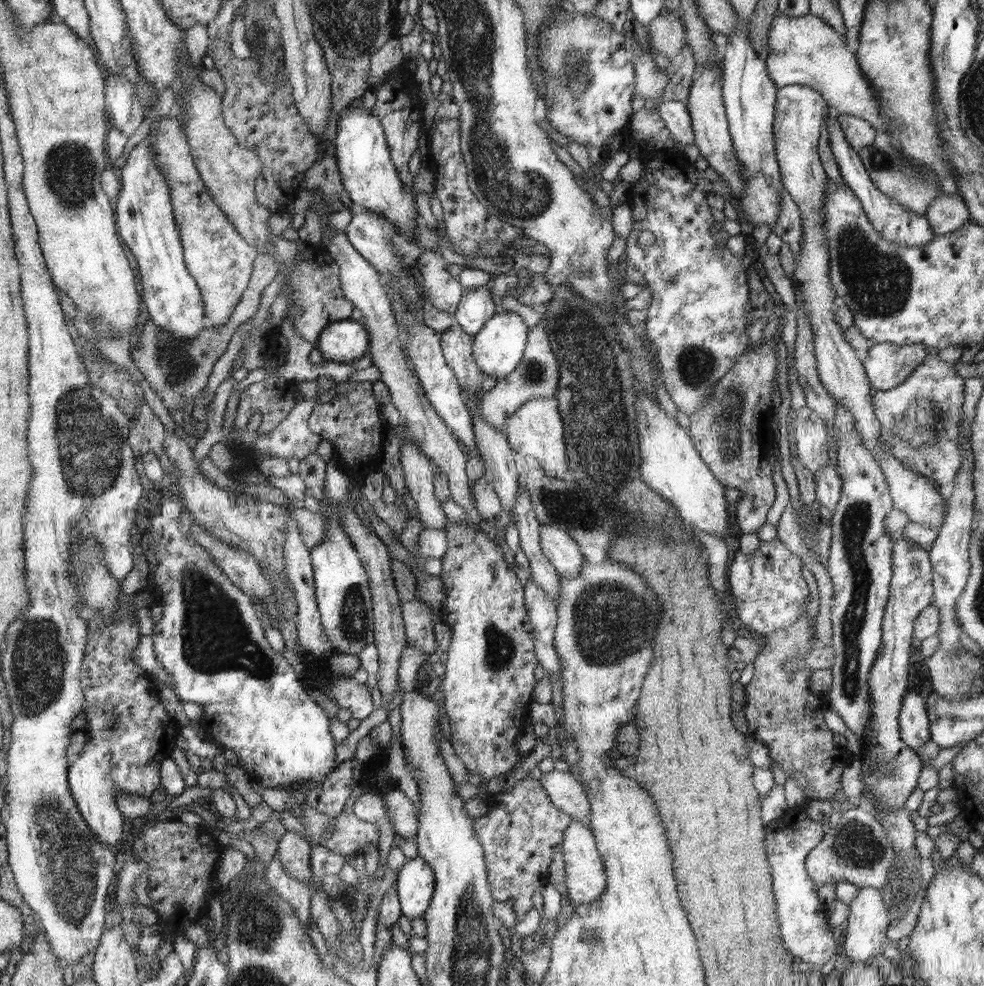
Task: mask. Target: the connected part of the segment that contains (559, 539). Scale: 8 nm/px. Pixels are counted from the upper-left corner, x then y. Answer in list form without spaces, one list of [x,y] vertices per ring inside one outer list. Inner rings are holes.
[[[558,522],[541,524],[540,544],[542,552],[560,576],[573,579],[579,575],[584,560],[580,545]]]

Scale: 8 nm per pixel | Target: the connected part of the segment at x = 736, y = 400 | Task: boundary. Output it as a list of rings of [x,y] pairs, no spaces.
[[[762,341],[756,348],[750,347],[744,356],[740,356],[726,372],[726,376],[718,379],[713,391],[707,396],[703,407],[700,407],[690,419],[689,435],[694,446],[700,453],[701,459],[708,465],[716,480],[726,489],[736,488],[742,492],[742,497],[735,503],[736,524],[742,533],[756,533],[767,521],[766,514],[775,502],[776,491],[772,479],[772,469],[769,457],[773,454],[774,434],[772,434],[772,420],[774,420],[774,408],[772,407],[772,392],[774,375],[778,365],[779,354],[777,349],[770,348],[766,341]]]

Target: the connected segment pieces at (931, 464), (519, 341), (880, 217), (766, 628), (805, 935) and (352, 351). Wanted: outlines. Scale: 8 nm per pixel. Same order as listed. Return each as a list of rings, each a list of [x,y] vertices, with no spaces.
[[[931,352],[902,384],[887,391],[873,388],[870,397],[874,416],[880,423],[879,438],[892,448],[889,451],[895,458],[914,472],[929,478],[938,487],[955,480],[963,461],[958,445],[963,417],[964,377],[957,374],[952,363],[942,361],[935,352]]]
[[[496,313],[477,335],[473,336],[473,356],[481,366],[484,376],[496,376],[497,380],[509,376],[521,364],[530,328],[518,313]]]
[[[825,114],[826,126],[830,135],[830,146],[832,147],[835,159],[838,161],[843,182],[846,183],[854,194],[860,199],[864,214],[868,217],[868,221],[874,226],[874,229],[882,236],[882,239],[888,243],[902,245],[906,247],[920,247],[930,244],[930,240],[936,238],[936,234],[932,233],[930,223],[924,215],[914,212],[910,207],[902,206],[897,200],[886,196],[873,183],[869,177],[865,164],[859,157],[857,150],[846,140],[842,127],[837,121],[837,116],[829,116]]]
[[[778,537],[770,542],[760,541],[760,546],[752,554],[747,555],[744,551],[737,551],[727,569],[728,593],[736,604],[736,616],[746,626],[748,632],[768,635],[781,628],[788,628],[800,618],[801,612],[805,608],[805,600],[810,594],[808,585],[802,577],[803,560]]]
[[[805,805],[788,808],[779,818],[765,826],[765,852],[771,866],[773,893],[777,904],[777,921],[784,948],[801,962],[813,964],[820,970],[837,952],[840,944],[827,923],[829,905],[818,896],[819,885],[814,884],[805,869],[806,857],[822,841],[822,823],[808,816]]]
[[[339,320],[325,326],[317,340],[323,362],[351,365],[369,348],[370,332],[361,320]]]

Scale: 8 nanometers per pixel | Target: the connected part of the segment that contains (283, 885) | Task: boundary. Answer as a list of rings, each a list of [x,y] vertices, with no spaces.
[[[278,854],[272,857],[266,870],[267,879],[275,893],[293,906],[294,912],[298,915],[303,927],[308,931],[312,895],[309,886],[304,881],[288,874],[282,861],[278,858]]]

